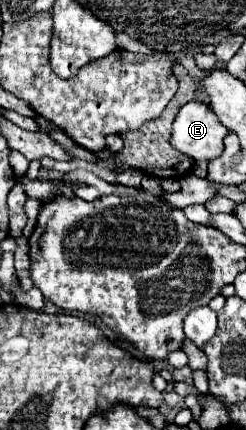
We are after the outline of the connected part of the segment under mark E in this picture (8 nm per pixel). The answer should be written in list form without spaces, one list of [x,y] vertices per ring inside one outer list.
[[[189,101],[177,113],[173,123],[171,145],[191,157],[195,163],[217,159],[223,153],[223,139],[227,127],[219,123],[211,107],[201,101]]]

